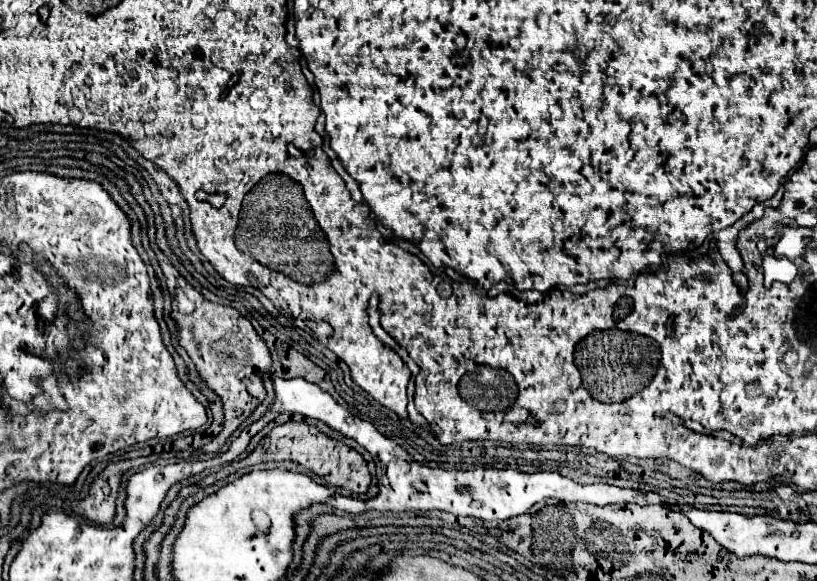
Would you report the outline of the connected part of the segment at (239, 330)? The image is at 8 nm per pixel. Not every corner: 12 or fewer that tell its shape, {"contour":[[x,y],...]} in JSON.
{"contour":[[168,258],[178,344],[224,404],[226,438],[264,400],[272,360],[252,324]]}

